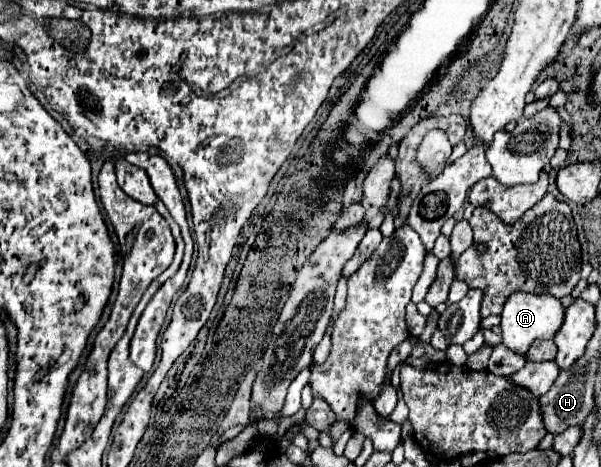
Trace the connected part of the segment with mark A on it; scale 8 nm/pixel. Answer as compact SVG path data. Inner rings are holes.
M513 293L503 307L501 313L501 337L503 345L517 351L527 353L535 339L553 339L557 329L561 327L565 315L565 307L553 295L535 295L535 293Z

